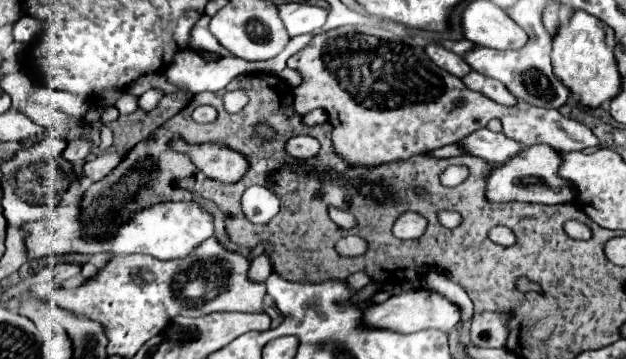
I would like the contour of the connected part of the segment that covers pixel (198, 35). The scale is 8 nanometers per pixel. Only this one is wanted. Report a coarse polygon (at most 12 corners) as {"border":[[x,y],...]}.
{"border":[[202,16],[192,30],[192,44],[202,50],[234,58],[210,32],[210,16]]}

